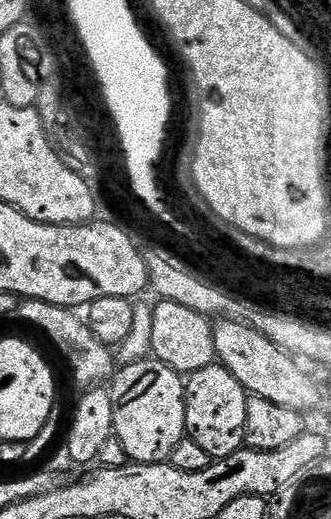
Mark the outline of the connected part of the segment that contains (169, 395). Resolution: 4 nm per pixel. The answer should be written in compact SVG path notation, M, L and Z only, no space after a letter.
M143 360L130 365L123 365L115 373L109 387L114 405L113 437L124 444L124 452L131 463L166 462L170 453L186 437L186 387L183 375L157 360Z

